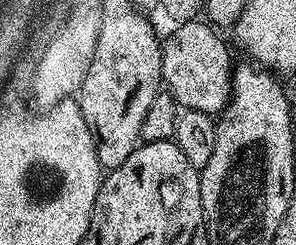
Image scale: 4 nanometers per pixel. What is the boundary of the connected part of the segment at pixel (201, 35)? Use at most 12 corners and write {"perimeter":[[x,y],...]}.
{"perimeter":[[188,19],[160,42],[180,108],[212,115],[230,96],[226,45]]}

